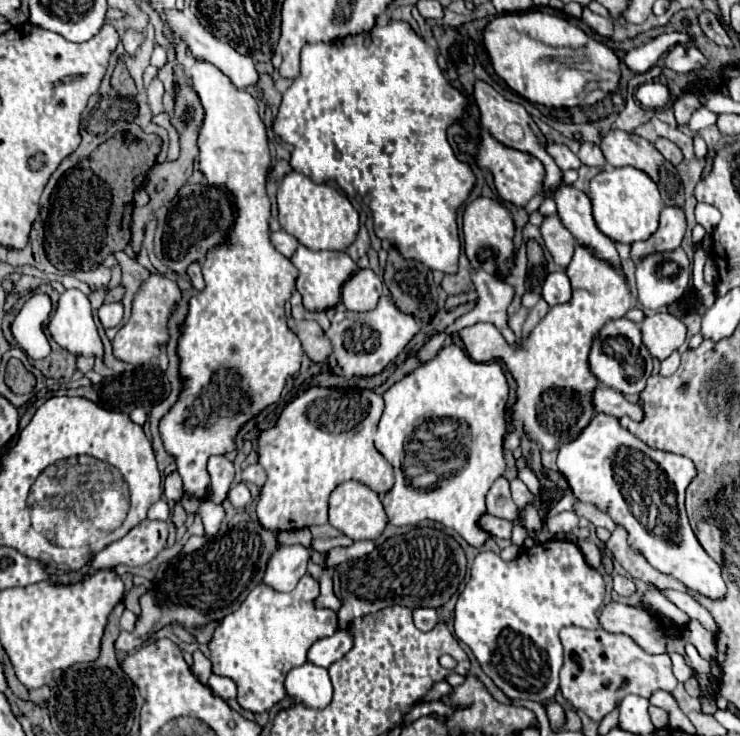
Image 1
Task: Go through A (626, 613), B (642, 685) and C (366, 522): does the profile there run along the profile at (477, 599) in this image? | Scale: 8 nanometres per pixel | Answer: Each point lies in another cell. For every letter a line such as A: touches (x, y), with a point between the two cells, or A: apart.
A: touches (597, 615)
B: touches (563, 649)
C: apart

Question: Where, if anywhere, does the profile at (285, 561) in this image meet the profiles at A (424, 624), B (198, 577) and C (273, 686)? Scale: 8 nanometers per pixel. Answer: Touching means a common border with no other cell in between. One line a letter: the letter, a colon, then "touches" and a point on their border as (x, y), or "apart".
A: apart
B: touches (267, 563)
C: touches (284, 591)

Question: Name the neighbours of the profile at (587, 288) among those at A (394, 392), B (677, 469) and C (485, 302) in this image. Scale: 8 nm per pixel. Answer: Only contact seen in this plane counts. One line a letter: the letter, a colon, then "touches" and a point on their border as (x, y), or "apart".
A: touches (486, 361)
B: touches (579, 433)
C: touches (494, 327)

